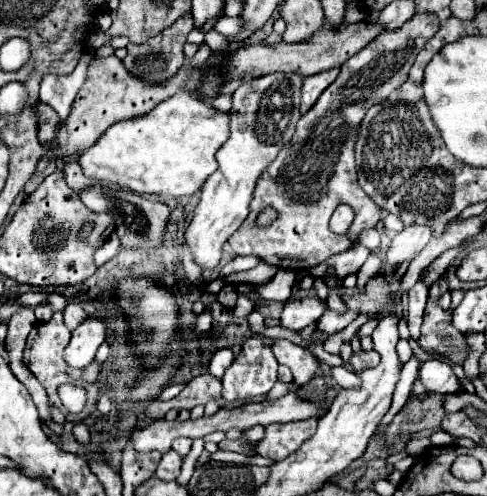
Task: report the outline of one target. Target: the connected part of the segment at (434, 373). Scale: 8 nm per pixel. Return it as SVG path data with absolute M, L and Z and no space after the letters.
M442 359L424 361L420 367L420 381L428 391L436 391L436 393L456 393L460 387L454 369L450 367L448 361Z

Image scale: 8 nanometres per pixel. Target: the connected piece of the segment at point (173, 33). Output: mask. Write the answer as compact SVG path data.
M190 13L180 17L170 29L164 29L158 33L158 37L152 37L146 41L146 45L128 45L128 55L124 57L126 69L130 73L136 73L136 77L160 83L170 77L182 67L186 61L184 57L184 43L186 35L194 29Z

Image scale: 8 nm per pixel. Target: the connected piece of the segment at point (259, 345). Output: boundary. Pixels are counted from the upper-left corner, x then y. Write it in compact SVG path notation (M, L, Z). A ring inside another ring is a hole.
M252 335L244 341L238 357L222 377L222 397L226 401L258 399L278 381L276 371L278 361L270 345L266 345L258 335Z

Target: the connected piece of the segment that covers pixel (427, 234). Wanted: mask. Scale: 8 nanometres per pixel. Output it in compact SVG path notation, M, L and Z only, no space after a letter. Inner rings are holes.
M410 225L404 231L400 231L394 239L392 245L388 249L388 265L390 267L398 267L402 261L406 259L414 259L418 251L422 251L422 247L430 241L432 237L432 229L430 225Z

